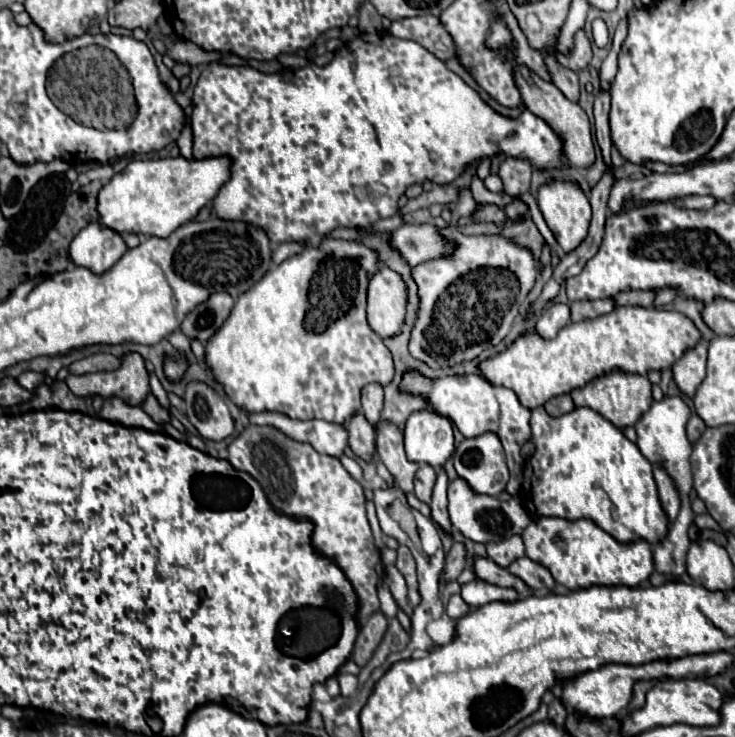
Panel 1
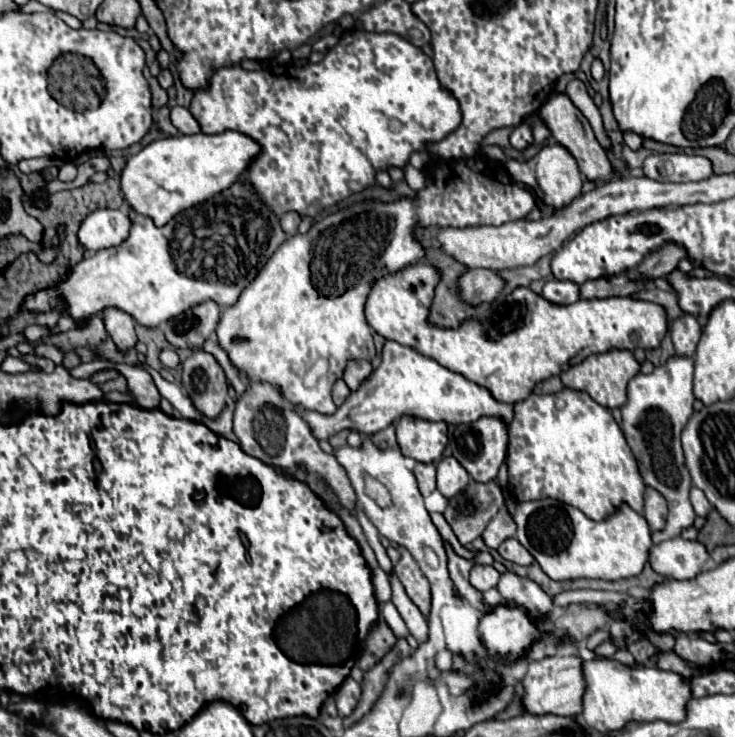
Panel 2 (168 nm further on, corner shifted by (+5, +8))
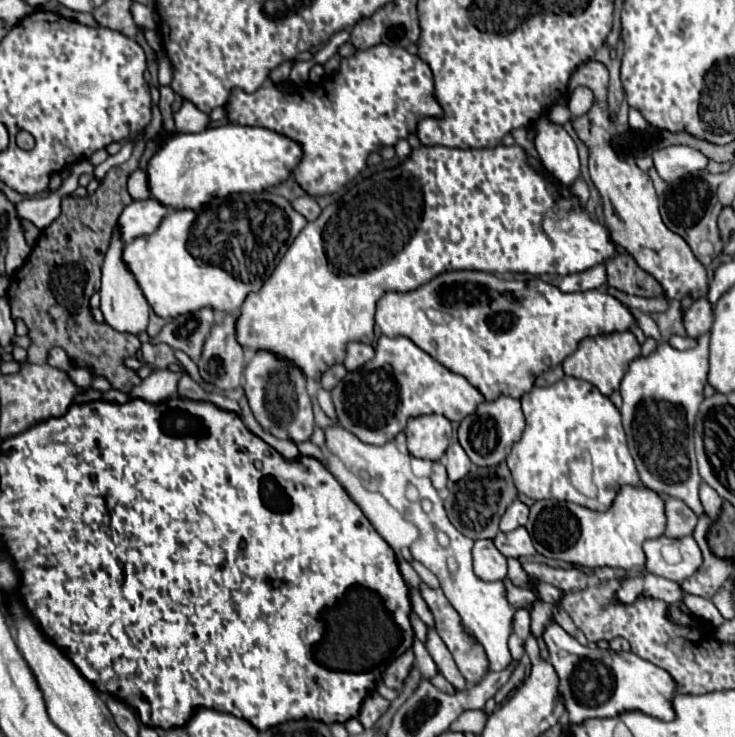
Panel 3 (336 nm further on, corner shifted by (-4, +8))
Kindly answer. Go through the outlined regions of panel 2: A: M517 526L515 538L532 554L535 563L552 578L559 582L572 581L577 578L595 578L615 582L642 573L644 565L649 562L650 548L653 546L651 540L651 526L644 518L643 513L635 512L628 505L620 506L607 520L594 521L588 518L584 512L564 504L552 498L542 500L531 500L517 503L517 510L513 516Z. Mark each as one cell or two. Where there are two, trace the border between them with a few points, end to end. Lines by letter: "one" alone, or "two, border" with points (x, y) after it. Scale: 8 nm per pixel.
A: one

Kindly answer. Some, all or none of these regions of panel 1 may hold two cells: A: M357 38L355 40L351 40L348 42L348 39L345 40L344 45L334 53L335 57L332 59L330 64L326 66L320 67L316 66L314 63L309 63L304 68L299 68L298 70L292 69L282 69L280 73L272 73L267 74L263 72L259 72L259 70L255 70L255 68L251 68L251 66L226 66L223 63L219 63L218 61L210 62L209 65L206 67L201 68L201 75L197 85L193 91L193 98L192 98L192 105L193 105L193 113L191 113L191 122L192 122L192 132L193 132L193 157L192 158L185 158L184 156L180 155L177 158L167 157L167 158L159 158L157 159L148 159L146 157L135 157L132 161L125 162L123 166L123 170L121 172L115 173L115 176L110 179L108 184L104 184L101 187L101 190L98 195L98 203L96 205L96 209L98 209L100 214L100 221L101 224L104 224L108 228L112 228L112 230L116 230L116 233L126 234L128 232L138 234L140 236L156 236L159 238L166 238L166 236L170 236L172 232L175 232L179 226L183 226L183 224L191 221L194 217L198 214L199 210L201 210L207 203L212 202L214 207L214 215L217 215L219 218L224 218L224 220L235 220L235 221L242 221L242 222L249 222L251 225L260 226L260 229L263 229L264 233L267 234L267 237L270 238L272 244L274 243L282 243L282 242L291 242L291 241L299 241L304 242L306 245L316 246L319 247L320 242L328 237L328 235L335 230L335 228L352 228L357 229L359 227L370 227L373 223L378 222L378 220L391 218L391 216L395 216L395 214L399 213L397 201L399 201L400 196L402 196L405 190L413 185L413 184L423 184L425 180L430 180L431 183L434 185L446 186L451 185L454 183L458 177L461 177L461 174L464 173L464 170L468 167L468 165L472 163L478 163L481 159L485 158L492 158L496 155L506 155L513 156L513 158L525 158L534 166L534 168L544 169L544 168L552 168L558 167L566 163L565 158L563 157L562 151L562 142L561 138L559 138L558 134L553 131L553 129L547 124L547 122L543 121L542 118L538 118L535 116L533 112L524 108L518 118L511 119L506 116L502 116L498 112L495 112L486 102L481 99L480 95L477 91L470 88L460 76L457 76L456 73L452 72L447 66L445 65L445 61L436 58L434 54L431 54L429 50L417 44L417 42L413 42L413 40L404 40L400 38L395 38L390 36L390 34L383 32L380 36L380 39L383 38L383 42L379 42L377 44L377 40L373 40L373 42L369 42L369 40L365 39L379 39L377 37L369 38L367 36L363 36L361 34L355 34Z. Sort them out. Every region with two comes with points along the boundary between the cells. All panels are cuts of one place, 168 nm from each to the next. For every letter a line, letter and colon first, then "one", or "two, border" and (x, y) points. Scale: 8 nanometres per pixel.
A: two, border (192, 158), (225, 154), (231, 160), (228, 180), (214, 195), (212, 201)

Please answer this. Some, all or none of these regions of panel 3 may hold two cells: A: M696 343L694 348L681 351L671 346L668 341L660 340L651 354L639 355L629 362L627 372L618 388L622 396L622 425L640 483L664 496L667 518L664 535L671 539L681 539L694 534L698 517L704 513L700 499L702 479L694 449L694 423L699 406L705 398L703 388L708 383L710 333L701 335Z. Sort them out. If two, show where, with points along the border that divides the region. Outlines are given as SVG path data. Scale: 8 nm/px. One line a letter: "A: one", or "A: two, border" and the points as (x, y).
A: two, border (664, 496), (667, 494), (678, 497), (697, 517)

